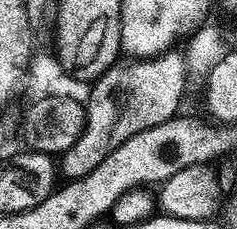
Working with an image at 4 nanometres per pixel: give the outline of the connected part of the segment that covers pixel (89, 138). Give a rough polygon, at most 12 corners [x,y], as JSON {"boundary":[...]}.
{"boundary":[[178,50],[116,62],[90,84],[87,124],[61,156],[68,180],[176,118]]}

